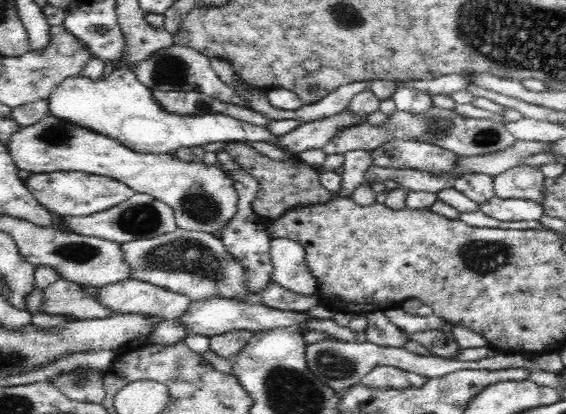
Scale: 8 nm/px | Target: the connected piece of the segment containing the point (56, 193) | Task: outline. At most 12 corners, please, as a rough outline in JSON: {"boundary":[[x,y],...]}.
{"boundary":[[31,173],[34,198],[59,217],[102,212],[135,193],[115,178]]}

